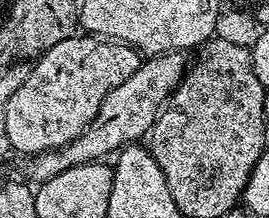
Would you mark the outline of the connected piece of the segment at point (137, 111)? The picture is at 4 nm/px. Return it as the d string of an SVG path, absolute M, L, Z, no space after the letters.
M182 51L147 56L141 67L128 79L124 79L120 87L112 90L104 103L100 103L96 119L92 119L92 123L88 123L86 130L76 135L72 143L29 158L30 173L35 177L35 182L53 179L60 175L60 171L68 171L68 167L76 167L89 161L102 161L109 153L110 156L117 154L119 149L141 142L149 134L162 106L166 104L175 87L182 82L188 68L186 57L187 54Z

